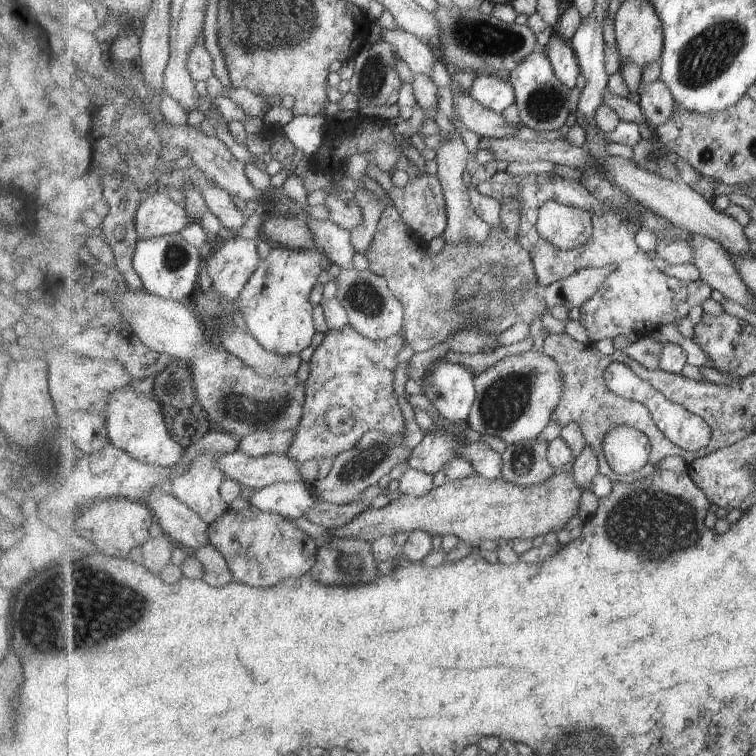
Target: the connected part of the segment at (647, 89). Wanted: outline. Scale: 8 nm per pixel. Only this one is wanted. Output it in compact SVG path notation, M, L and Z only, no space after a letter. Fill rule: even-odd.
M660 78L639 86L640 105L648 118L648 125L657 127L666 123L675 114L676 100L667 84Z

